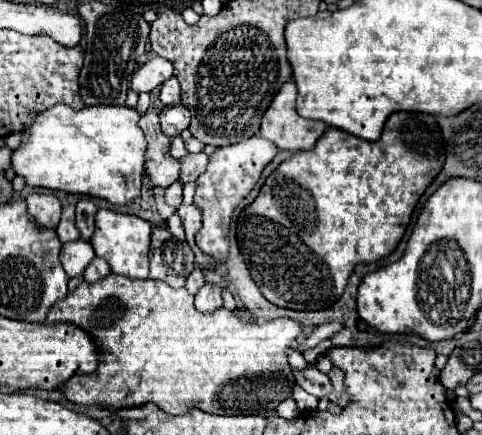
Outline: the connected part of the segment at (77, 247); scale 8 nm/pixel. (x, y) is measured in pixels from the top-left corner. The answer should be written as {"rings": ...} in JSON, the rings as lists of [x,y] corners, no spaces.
{"rings":[[[75,240],[75,242],[65,242],[61,248],[61,264],[67,272],[69,278],[83,274],[87,264],[95,258],[93,246],[87,240]]]}

